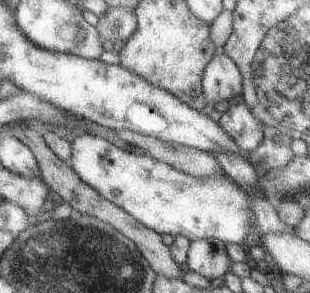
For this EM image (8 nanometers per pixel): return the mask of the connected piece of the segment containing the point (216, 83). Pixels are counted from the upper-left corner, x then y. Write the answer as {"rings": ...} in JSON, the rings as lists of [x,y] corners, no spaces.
{"rings":[[[227,52],[213,58],[203,78],[206,100],[213,106],[222,100],[233,102],[235,96],[241,94],[242,77],[237,64],[227,56]]]}

